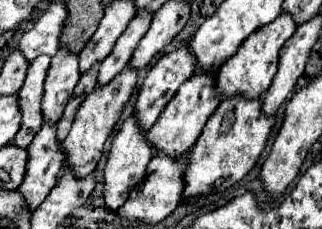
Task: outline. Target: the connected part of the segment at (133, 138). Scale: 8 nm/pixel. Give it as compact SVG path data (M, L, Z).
M133 118L125 120L109 150L109 158L107 158L107 164L103 170L103 184L105 184L103 200L105 200L105 208L109 208L109 210L117 210L125 202L125 198L129 196L129 190L133 190L133 186L137 182L141 182L141 178L145 176L145 166L153 158L153 148L147 144L145 132L135 130L135 126L137 126L137 122L133 122Z

